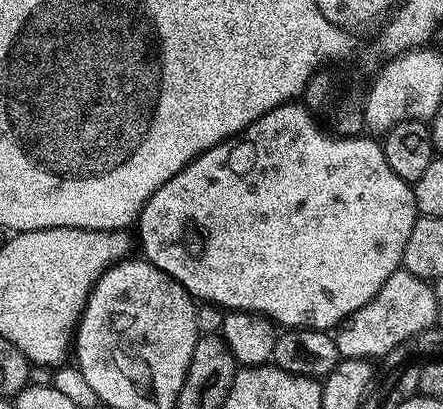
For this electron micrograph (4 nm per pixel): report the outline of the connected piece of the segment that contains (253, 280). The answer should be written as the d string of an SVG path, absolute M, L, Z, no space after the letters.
M285 103L278 109L272 109L259 117L255 125L249 125L247 130L239 134L238 139L229 139L218 143L214 149L208 149L205 153L195 157L192 163L184 168L183 173L174 175L168 180L165 188L154 191L154 195L144 205L144 212L138 218L138 226L140 225L140 249L143 260L151 261L154 267L158 267L166 275L170 275L176 279L179 285L183 285L184 289L192 294L197 302L207 303L212 306L217 306L224 311L247 311L252 315L259 315L271 319L277 326L280 327L339 327L344 322L345 317L354 315L354 311L358 311L358 307L366 307L366 303L370 299L374 299L374 295L378 291L382 291L382 287L386 283L386 279L390 279L392 270L401 268L402 254L406 251L406 239L408 231L414 227L418 210L416 207L415 196L410 195L409 182L401 181L398 175L394 175L390 171L390 167L384 164L383 148L378 147L372 141L360 141L364 139L337 139L331 132L320 133L317 118L314 116L311 109L307 107L299 107L292 103Z

